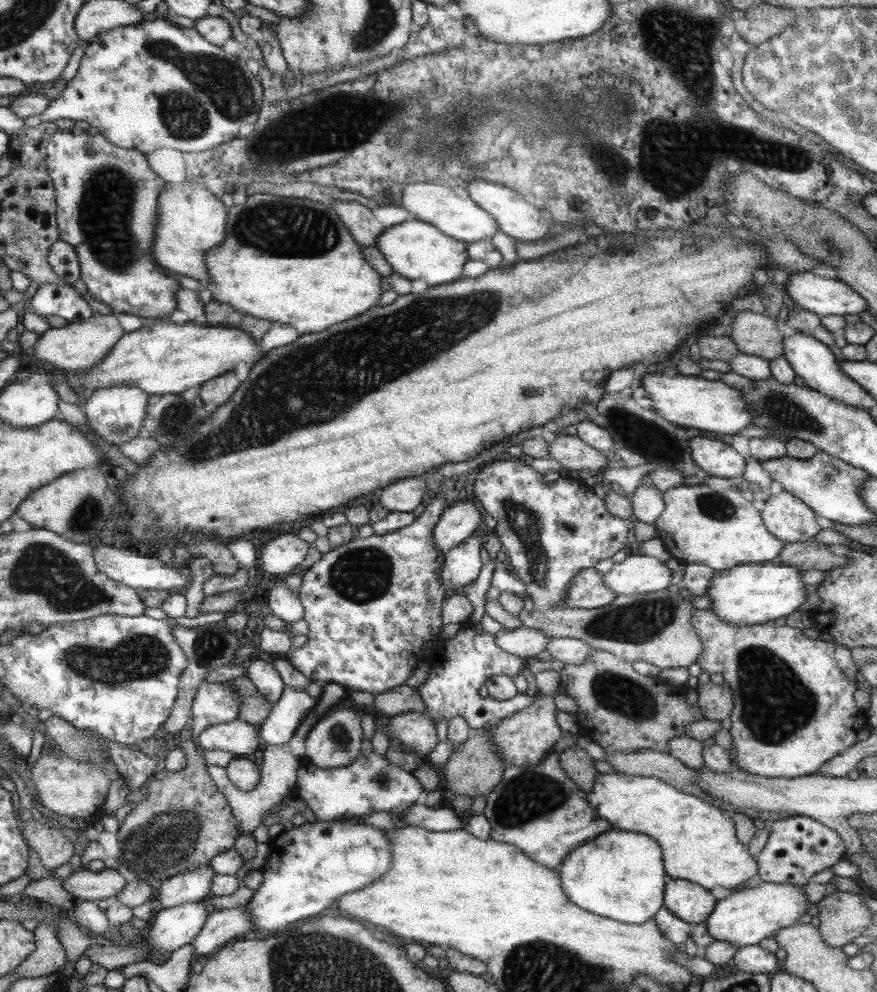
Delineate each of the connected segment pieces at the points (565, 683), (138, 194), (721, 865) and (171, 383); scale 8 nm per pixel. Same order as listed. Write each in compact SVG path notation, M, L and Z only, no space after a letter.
M591 650L585 660L581 664L565 664L564 668L558 673L560 677L562 691L565 695L570 696L578 706L578 711L574 714L577 717L577 722L579 722L579 731L591 738L593 742L596 742L603 748L606 754L617 754L617 752L623 752L623 754L633 754L647 748L647 750L655 750L655 752L661 752L663 754L669 754L668 741L672 738L677 738L677 736L685 735L685 726L687 724L695 722L695 720L701 720L703 718L703 713L699 712L699 706L689 707L685 701L685 696L687 696L687 685L672 685L665 680L656 677L641 676L633 670L631 663L629 661L623 660L621 657L613 655L613 653L605 652L603 650Z
M74 126L60 129L51 138L47 146L47 169L55 183L60 239L75 247L87 291L99 302L108 304L115 314L133 314L139 318L167 316L175 308L175 290L180 286L152 256L153 228L164 180L153 172L147 156L113 144L94 127L83 130Z
M613 772L598 773L587 797L593 812L608 820L611 828L645 833L660 844L667 878L692 881L709 890L716 887L730 890L756 879L756 859L748 845L737 840L731 815L696 796L683 794L655 777Z
M159 320L125 333L101 364L91 370L80 371L79 383L83 387L94 387L94 391L131 383L148 395L180 394L232 371L239 362L251 368L264 353L267 354L257 349L256 342L241 329L203 326L190 321L177 324Z

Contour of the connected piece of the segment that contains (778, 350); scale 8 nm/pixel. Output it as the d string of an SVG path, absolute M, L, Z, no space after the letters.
M737 312L731 323L730 339L736 352L773 360L783 355L784 336L777 329L776 320L755 312Z

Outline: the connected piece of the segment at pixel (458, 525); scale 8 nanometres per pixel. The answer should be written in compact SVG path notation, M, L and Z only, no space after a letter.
M462 497L447 507L435 527L440 558L444 558L445 553L471 536L483 517L483 511L475 506L474 501L467 501Z

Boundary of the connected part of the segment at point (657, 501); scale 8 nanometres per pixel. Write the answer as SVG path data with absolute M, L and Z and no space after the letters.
M639 482L630 500L632 501L632 514L639 524L653 524L663 512L664 504L661 493L653 485L643 485Z

